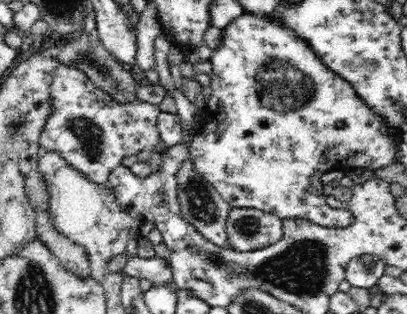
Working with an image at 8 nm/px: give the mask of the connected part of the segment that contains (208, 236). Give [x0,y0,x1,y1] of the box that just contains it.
[176,156,232,249]

